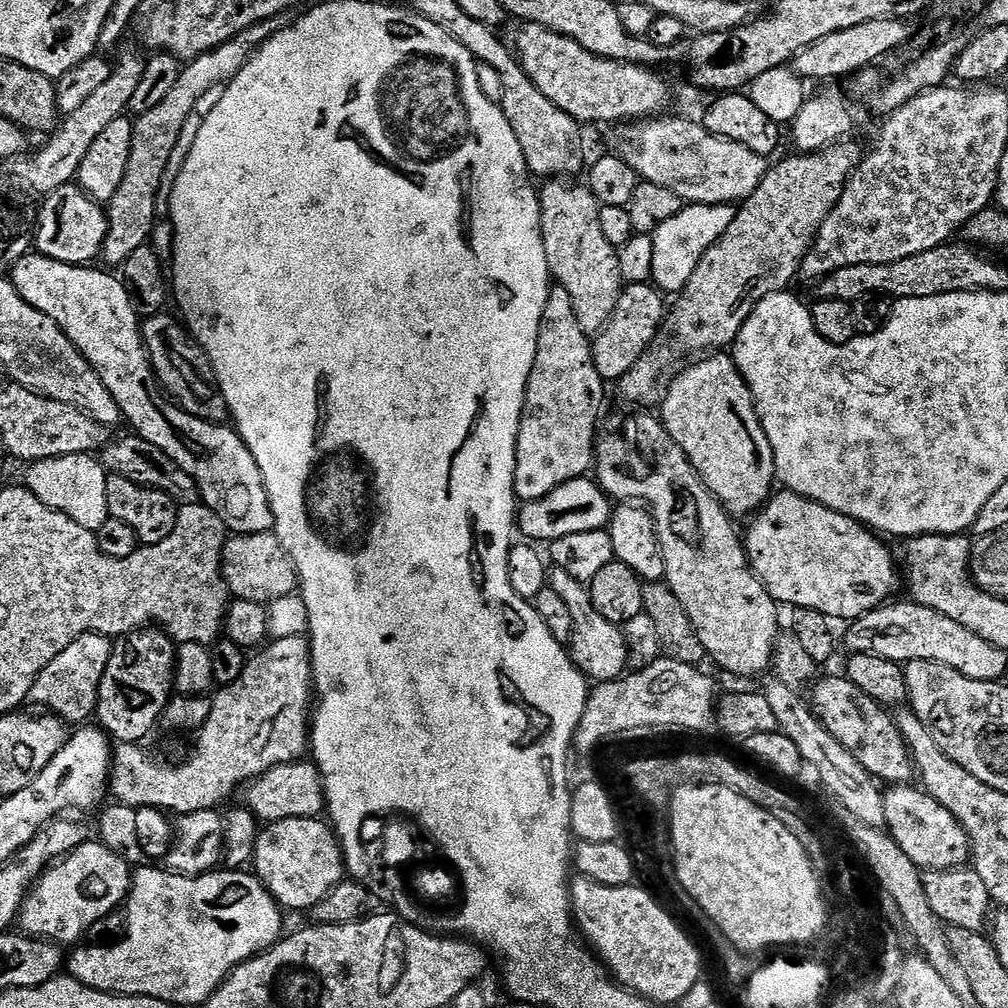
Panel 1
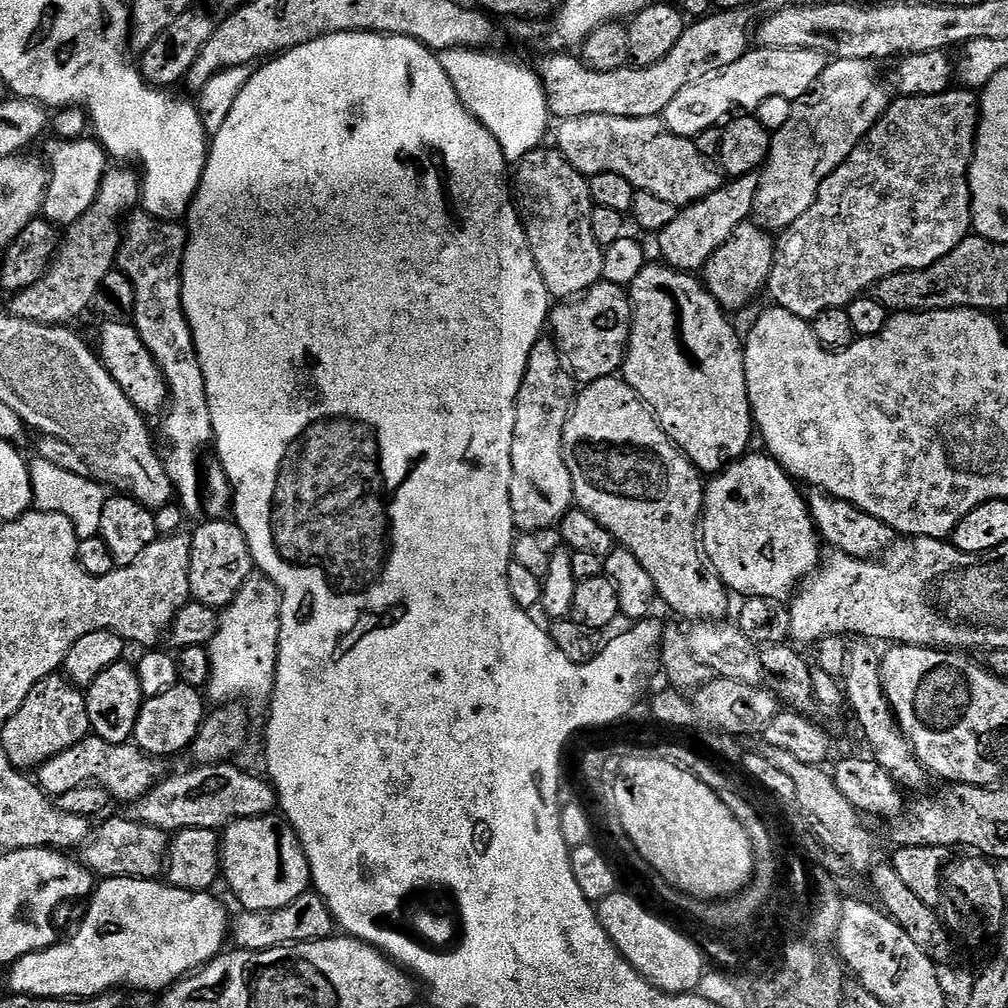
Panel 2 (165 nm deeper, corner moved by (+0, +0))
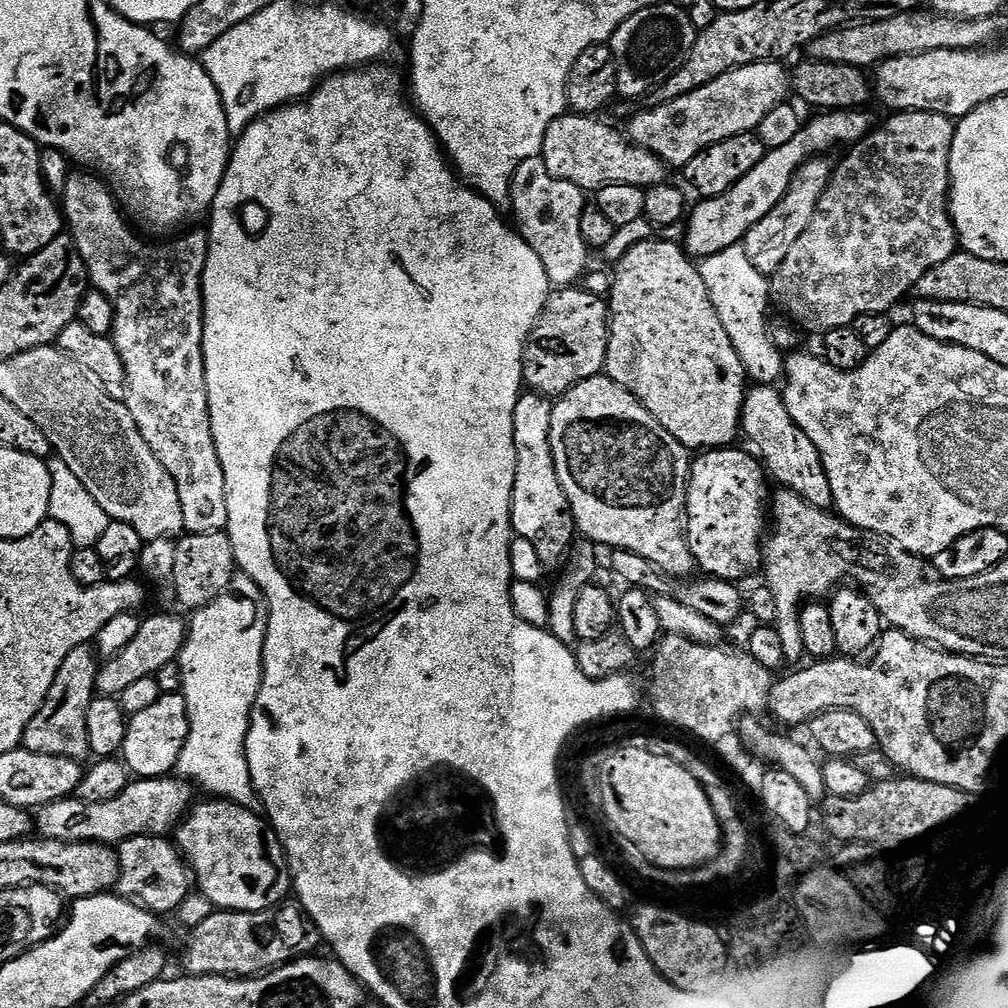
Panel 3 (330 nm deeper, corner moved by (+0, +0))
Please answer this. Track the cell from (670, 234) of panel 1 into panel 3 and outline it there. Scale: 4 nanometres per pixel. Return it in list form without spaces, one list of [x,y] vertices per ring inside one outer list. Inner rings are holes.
[[[828,110],[823,114],[816,114],[812,121],[805,123],[782,146],[765,151],[762,162],[746,174],[726,194],[710,196],[699,201],[696,209],[691,209],[687,217],[688,233],[682,239],[683,247],[689,257],[703,258],[710,254],[718,254],[718,250],[726,250],[730,246],[741,243],[747,231],[756,222],[766,217],[766,214],[778,204],[779,200],[786,194],[795,172],[809,159],[809,157],[823,157],[831,148],[839,144],[851,146],[860,143],[874,127],[874,121],[867,116],[864,110]]]

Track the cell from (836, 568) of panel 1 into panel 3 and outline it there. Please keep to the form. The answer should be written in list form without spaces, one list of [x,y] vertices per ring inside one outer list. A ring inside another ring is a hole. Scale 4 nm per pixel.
[[[736,446],[704,450],[697,456],[700,457],[688,472],[684,512],[682,508],[688,550],[695,567],[704,571],[701,573],[736,582],[744,568],[750,567],[755,560],[757,563],[762,556],[760,498],[766,473],[753,456]]]

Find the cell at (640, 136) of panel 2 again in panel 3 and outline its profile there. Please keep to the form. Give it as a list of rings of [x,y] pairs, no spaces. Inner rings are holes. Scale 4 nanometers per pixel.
[[[565,114],[556,119],[546,130],[543,158],[546,170],[554,178],[572,180],[579,188],[595,190],[603,184],[621,184],[650,189],[669,179],[669,169],[664,161],[645,148],[628,139],[623,131],[615,132],[600,118],[588,114]]]

